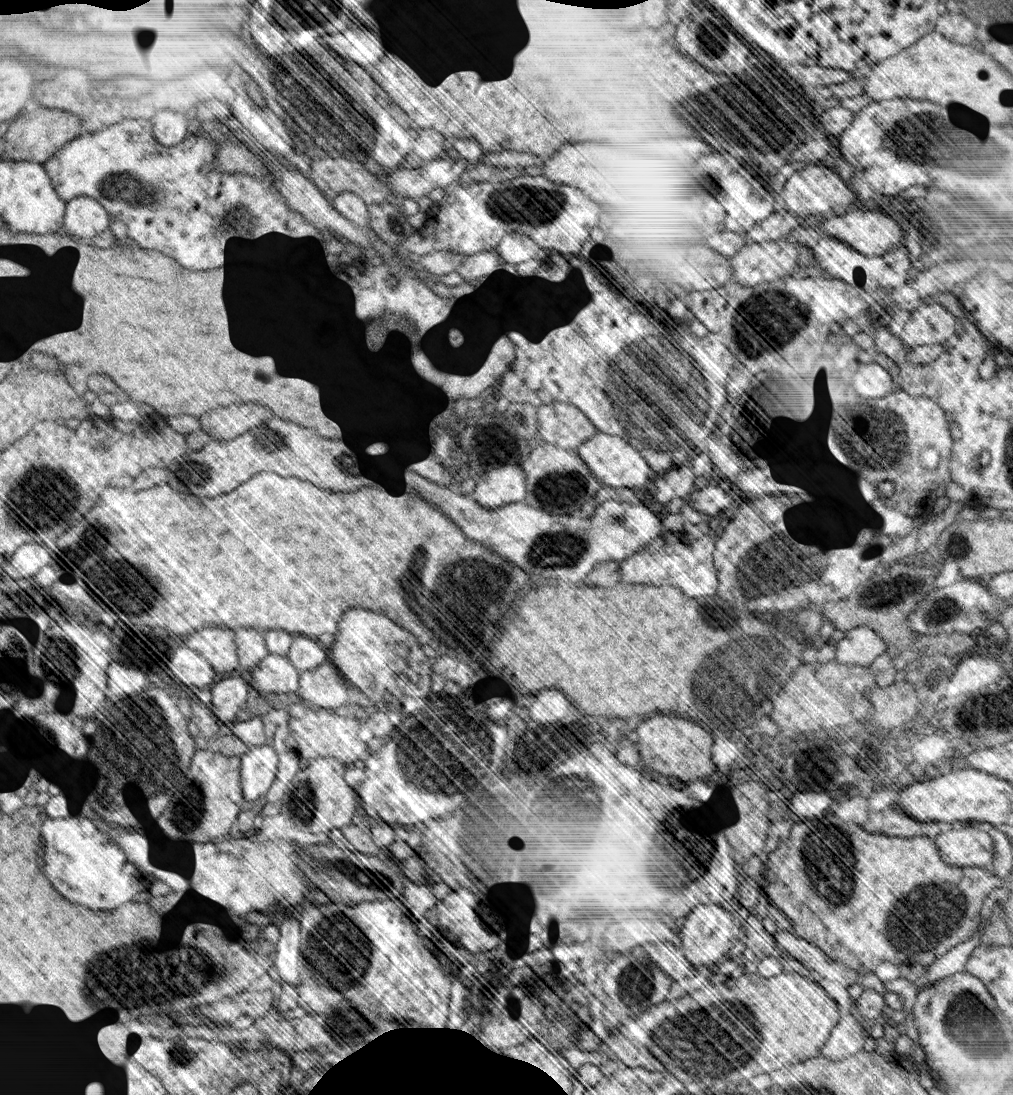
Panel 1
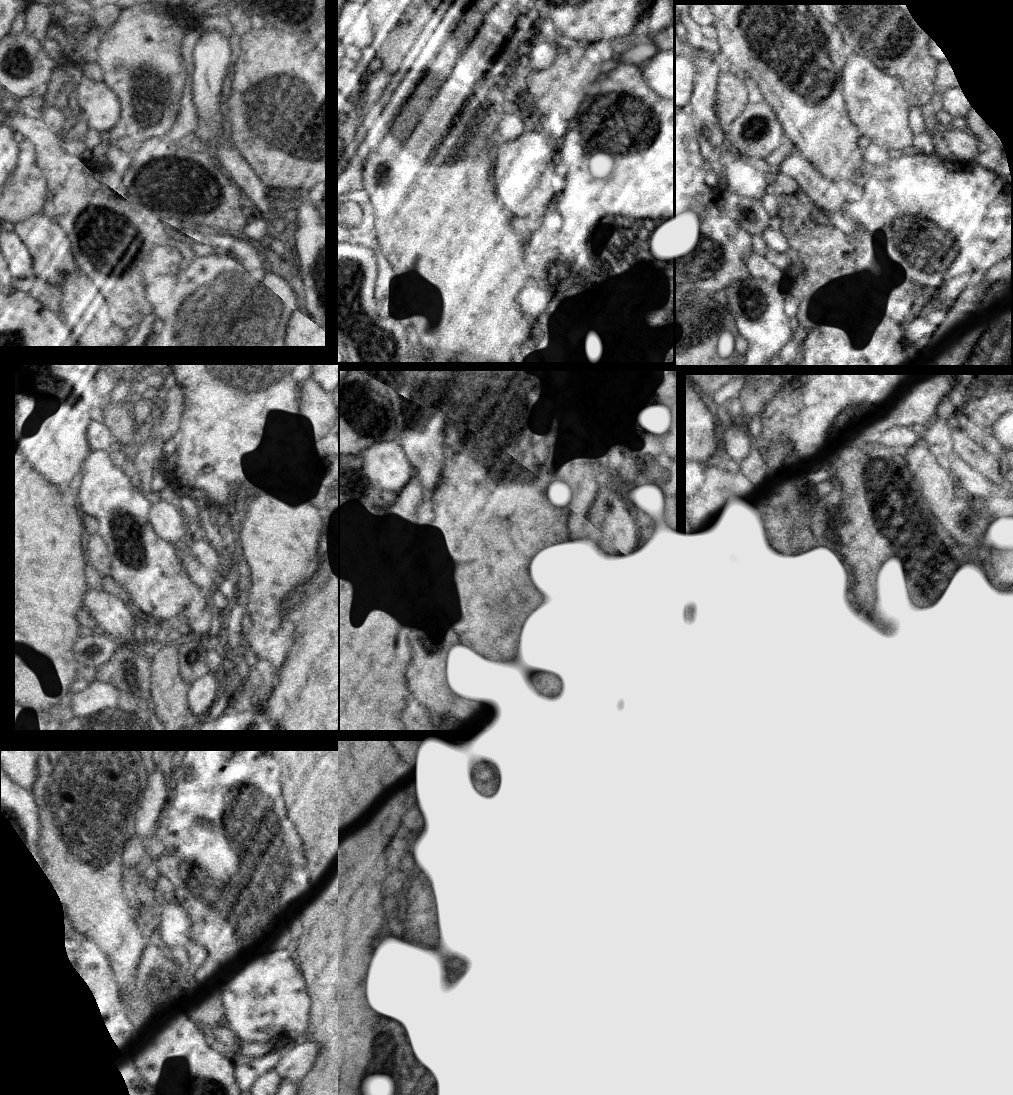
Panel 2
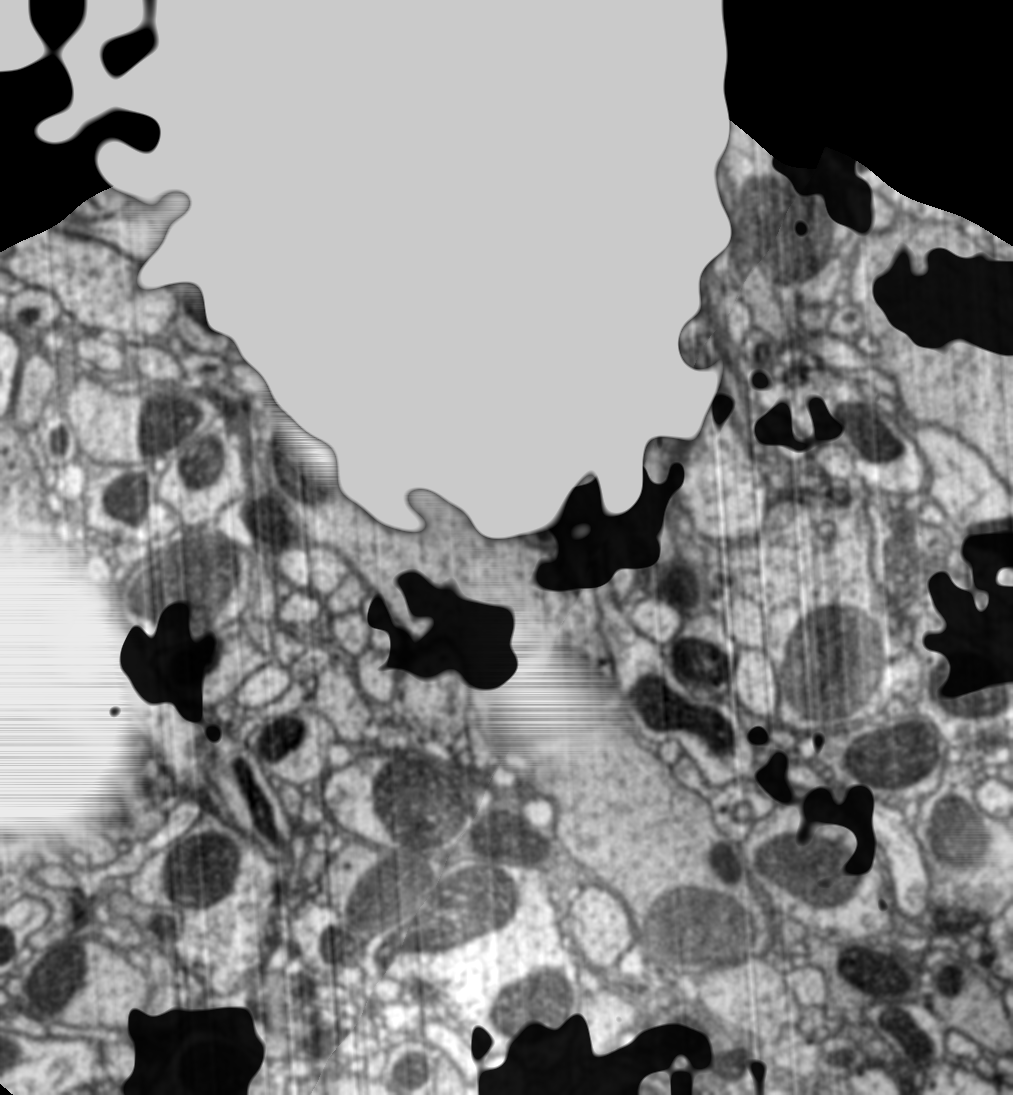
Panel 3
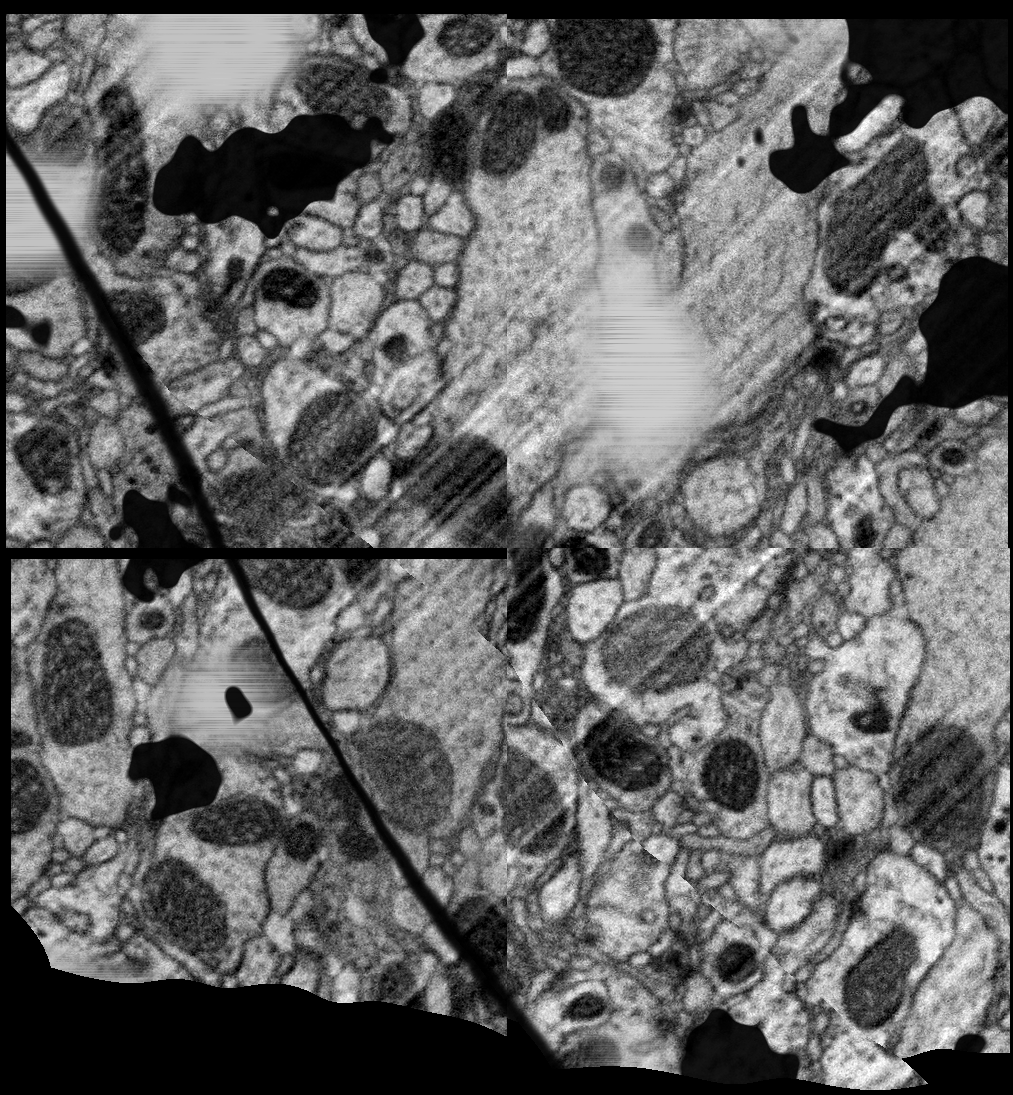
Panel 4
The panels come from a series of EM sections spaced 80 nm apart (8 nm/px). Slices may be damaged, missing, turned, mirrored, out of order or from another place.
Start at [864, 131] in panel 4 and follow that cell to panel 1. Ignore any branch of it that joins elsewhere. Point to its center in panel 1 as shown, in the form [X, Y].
[85, 218]

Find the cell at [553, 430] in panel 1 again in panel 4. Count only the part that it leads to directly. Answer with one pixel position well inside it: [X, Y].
[639, 562]

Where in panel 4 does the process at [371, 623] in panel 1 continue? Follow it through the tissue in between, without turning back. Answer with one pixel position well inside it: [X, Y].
[413, 385]

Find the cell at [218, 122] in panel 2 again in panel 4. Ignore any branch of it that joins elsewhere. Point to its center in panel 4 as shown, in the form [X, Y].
[557, 896]

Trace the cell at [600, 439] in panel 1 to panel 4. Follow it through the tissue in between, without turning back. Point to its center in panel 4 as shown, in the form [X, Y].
[592, 607]

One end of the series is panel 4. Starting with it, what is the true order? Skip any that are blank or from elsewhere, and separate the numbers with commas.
4, 2, 3, 1

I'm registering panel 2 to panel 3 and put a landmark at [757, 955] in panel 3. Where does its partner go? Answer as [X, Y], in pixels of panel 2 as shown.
[392, 77]

